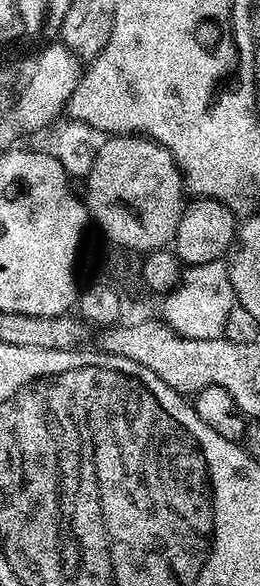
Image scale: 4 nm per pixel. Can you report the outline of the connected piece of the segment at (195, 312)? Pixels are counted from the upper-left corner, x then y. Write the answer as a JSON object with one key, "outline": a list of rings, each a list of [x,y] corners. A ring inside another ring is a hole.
{"outline":[[[224,260],[190,265],[182,272],[181,280],[170,293],[164,294],[166,325],[187,339],[215,339],[225,332],[227,315],[235,304],[229,267]]]}

